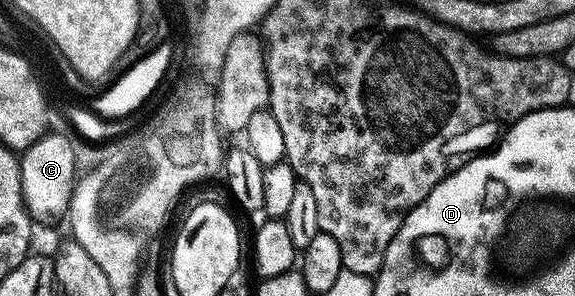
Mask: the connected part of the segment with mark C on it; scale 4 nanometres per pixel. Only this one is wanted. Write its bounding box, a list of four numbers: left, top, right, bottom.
[19,132,78,226]

